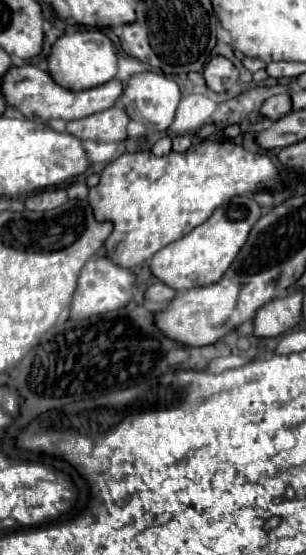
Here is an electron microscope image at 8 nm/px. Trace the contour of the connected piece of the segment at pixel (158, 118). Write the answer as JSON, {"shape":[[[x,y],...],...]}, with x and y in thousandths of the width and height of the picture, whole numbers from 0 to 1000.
{"shape":[[[500,128],[428,135],[395,171],[422,211],[454,207],[487,218],[513,236],[552,232],[585,178],[592,168],[578,150]]]}

